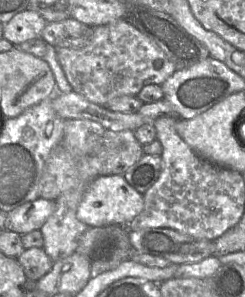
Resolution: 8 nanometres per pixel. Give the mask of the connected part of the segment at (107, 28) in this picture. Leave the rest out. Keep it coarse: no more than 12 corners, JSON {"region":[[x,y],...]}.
{"region":[[126,19],[55,47],[72,91],[105,106],[176,71]]}

